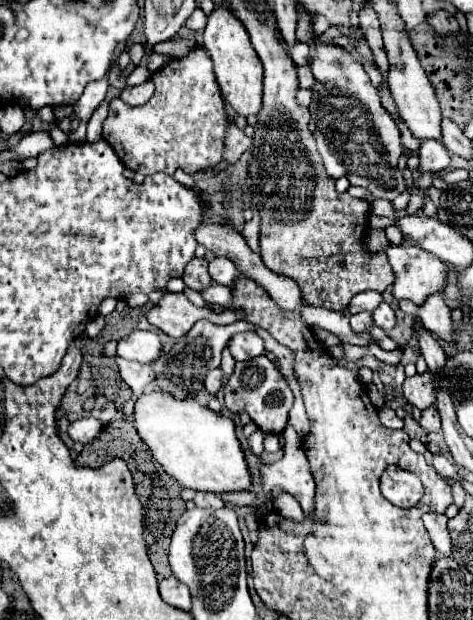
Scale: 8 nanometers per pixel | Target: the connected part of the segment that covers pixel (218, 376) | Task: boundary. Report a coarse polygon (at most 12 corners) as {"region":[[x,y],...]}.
{"region":[[220,368],[210,370],[204,386],[210,394],[222,388],[224,374]]}

